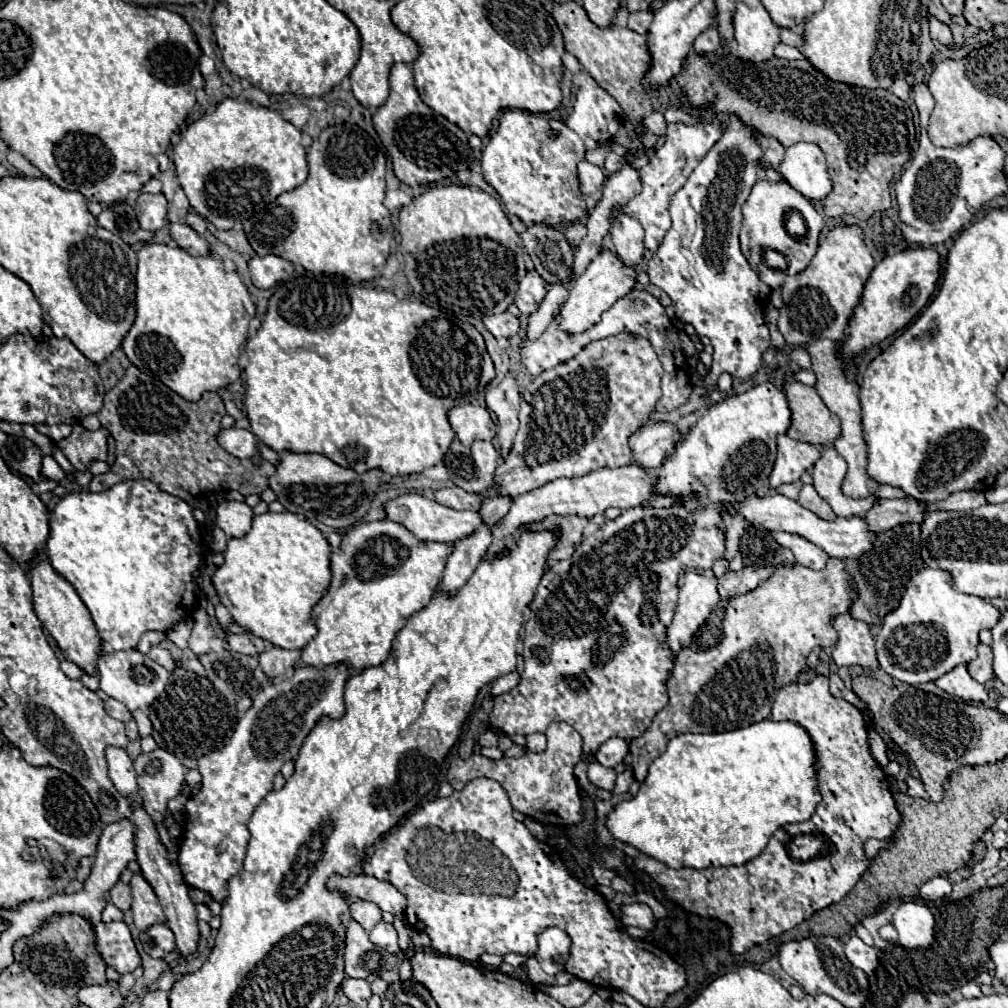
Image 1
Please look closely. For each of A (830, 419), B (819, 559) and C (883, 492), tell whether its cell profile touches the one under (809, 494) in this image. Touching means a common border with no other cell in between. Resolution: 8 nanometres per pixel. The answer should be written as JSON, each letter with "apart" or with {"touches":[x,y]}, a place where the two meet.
{"A":"apart","B":"apart","C":"apart"}

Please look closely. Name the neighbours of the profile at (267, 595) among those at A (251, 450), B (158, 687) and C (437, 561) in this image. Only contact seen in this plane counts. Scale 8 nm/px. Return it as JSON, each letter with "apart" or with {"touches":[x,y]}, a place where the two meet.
{"A":"apart","B":"apart","C":{"touches":[317,603]}}

